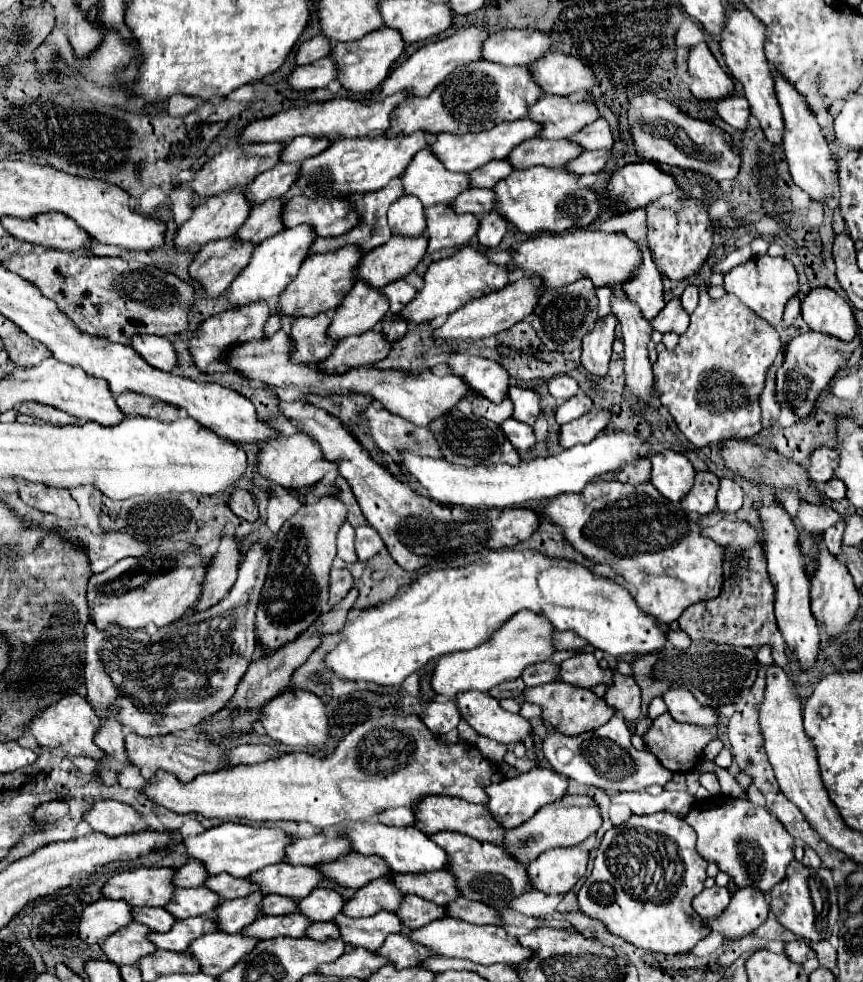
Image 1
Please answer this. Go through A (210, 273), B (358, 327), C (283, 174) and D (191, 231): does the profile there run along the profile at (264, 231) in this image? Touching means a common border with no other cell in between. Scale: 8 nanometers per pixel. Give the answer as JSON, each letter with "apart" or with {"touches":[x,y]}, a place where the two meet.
{"A":{"touches":[245,240]},"B":"apart","C":{"touches":[268,199]},"D":{"touches":[245,220]}}

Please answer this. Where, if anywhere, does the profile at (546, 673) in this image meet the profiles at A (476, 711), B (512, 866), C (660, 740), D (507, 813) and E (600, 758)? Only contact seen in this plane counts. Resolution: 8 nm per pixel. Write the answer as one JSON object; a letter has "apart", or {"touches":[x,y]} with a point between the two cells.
{"A":"apart","B":"apart","C":"apart","D":"apart","E":"apart"}

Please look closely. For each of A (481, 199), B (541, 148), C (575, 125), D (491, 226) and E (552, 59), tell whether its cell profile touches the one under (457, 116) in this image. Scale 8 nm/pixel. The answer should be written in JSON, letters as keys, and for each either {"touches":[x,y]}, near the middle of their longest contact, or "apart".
{"A":"apart","B":"apart","C":{"touches":[533,104]},"D":"apart","E":{"touches":[534,80]}}

